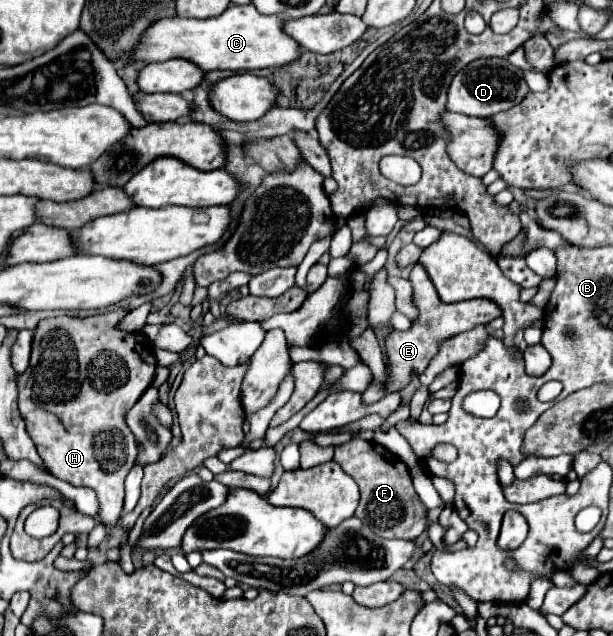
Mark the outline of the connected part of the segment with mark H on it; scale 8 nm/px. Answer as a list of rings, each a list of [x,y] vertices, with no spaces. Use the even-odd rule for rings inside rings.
[[[115,309],[95,317],[49,317],[37,323],[31,345],[31,361],[25,373],[17,373],[19,411],[25,419],[25,429],[33,439],[37,453],[45,469],[75,487],[89,487],[99,499],[99,521],[105,527],[113,527],[123,509],[123,481],[129,469],[135,465],[135,443],[131,429],[127,429],[125,413],[151,385],[157,359],[149,339],[143,333],[127,333],[117,329],[117,323],[127,315],[127,309]],[[95,387],[117,387],[113,391],[101,391]]]

